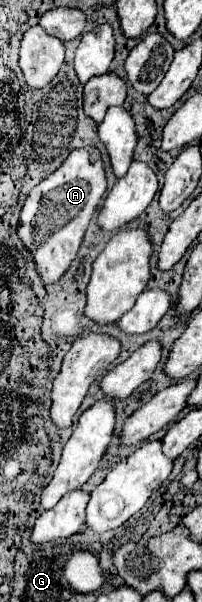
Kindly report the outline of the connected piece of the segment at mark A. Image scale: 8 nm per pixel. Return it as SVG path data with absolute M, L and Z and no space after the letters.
M96 148L72 150L64 164L28 192L20 212L18 238L32 254L42 284L54 284L70 268L96 206L106 192L106 174Z

